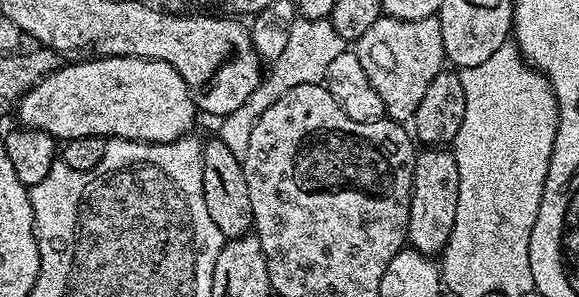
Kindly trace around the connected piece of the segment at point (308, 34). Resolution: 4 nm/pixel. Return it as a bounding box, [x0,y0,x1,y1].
[217,17,346,160]

